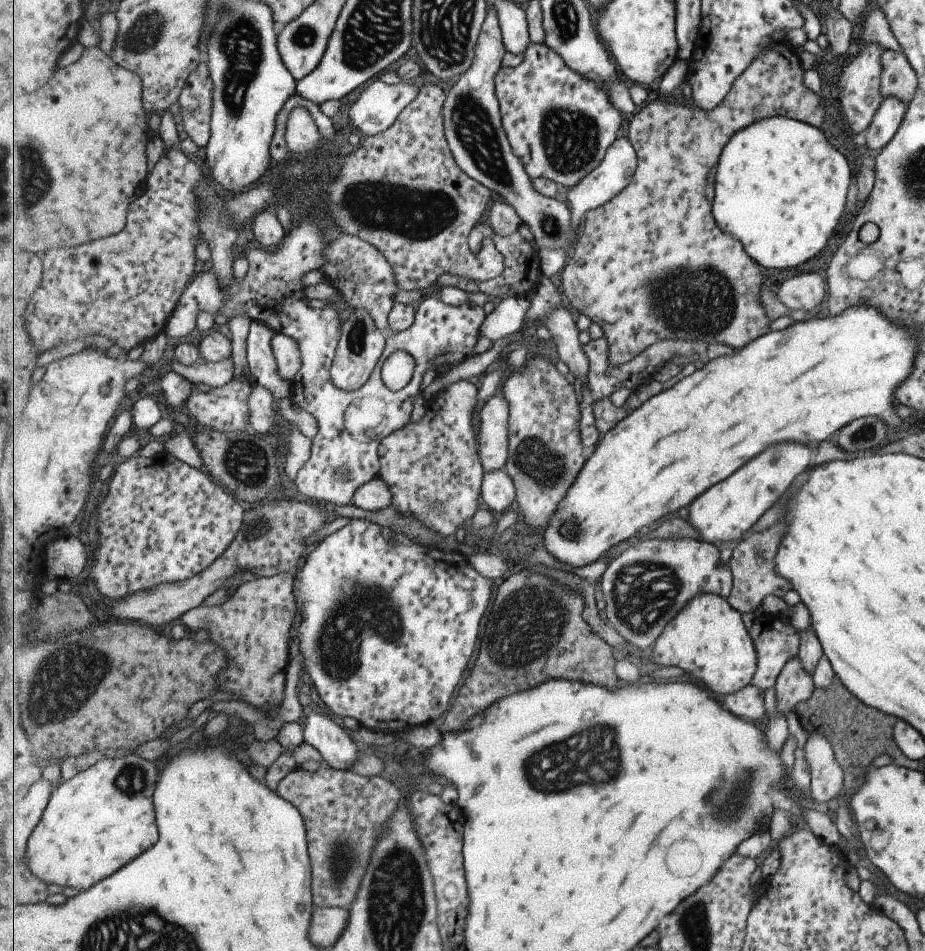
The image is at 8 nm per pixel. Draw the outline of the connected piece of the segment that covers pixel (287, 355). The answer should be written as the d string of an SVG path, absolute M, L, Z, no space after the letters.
M277 333L272 340L272 349L282 377L291 381L302 367L300 344L285 333Z

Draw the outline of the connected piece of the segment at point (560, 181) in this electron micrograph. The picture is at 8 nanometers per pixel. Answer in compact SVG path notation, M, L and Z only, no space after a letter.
M531 42L516 67L502 67L496 76L496 95L513 152L521 159L533 181L546 178L565 188L577 186L603 162L607 151L617 142L615 134L619 134L623 126L623 116L598 84L571 70L563 57L545 43Z

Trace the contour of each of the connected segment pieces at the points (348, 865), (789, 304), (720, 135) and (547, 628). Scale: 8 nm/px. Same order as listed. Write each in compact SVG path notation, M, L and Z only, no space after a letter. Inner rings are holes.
M322 766L316 771L293 769L280 782L277 793L294 804L306 821L308 848L315 876L313 884L315 906L351 908L351 904L357 900L363 876L371 864L373 848L384 836L384 829L399 809L399 800L401 800L399 788L385 776L360 776L351 771L338 771L331 766Z
M798 272L781 282L776 298L789 310L811 310L823 300L823 280L815 272Z
M776 42L776 48L764 53L755 59L751 66L734 82L734 87L727 93L725 100L712 108L711 110L703 110L691 104L677 105L658 94L642 108L632 118L628 124L628 139L635 147L638 154L638 167L633 177L633 180L623 189L621 194L618 194L611 202L604 204L602 207L596 208L585 216L583 234L578 242L573 256L571 256L562 272L561 292L570 301L575 310L579 314L586 315L591 322L596 322L602 326L604 337L608 340L608 348L610 349L610 364L615 367L621 367L626 363L630 363L637 355L641 355L652 344L671 340L688 340L688 341L703 341L708 343L729 344L735 348L745 348L747 344L751 344L755 338L765 336L767 332L771 332L766 308L764 307L762 294L764 291L765 280L763 280L763 270L761 265L747 254L743 248L741 241L733 235L723 232L718 227L714 217L713 202L709 204L707 200L707 178L713 170L713 166L717 166L721 153L724 151L725 145L729 139L746 126L749 126L755 121L769 118L773 116L782 116L804 123L813 116L813 108L819 104L821 100L817 98L817 94L807 92L807 88L801 82L801 66L799 60L795 56L795 52L785 42Z
M521 570L509 578L503 580L499 590L496 592L495 602L482 620L482 632L479 641L479 656L470 672L470 677L460 687L457 698L451 712L444 719L444 730L463 728L473 714L481 712L485 706L489 706L493 700L501 698L503 694L515 694L521 690L536 687L551 679L580 680L584 683L595 683L605 685L607 688L617 686L615 649L601 636L593 632L593 628L583 620L583 600L579 594L571 594L561 584L551 582L549 578L541 574L533 574L527 570ZM461 694L471 696L485 696L483 706L477 706L477 710L467 708L461 704Z

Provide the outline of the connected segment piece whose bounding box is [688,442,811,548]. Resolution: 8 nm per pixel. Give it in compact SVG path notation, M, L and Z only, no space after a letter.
M799 442L771 444L769 450L755 456L755 460L751 460L747 466L739 468L739 472L735 472L735 476L729 476L725 482L717 484L715 488L711 488L703 496L699 496L699 500L695 500L695 504L691 504L688 521L699 530L701 540L709 541L718 547L730 546L733 548L741 542L741 534L749 530L751 526L755 526L757 520L781 498L781 494L785 494L785 490L791 486L791 482L799 474L805 474L807 468L811 468L809 466L809 456L811 456L809 448L805 444L799 444Z

